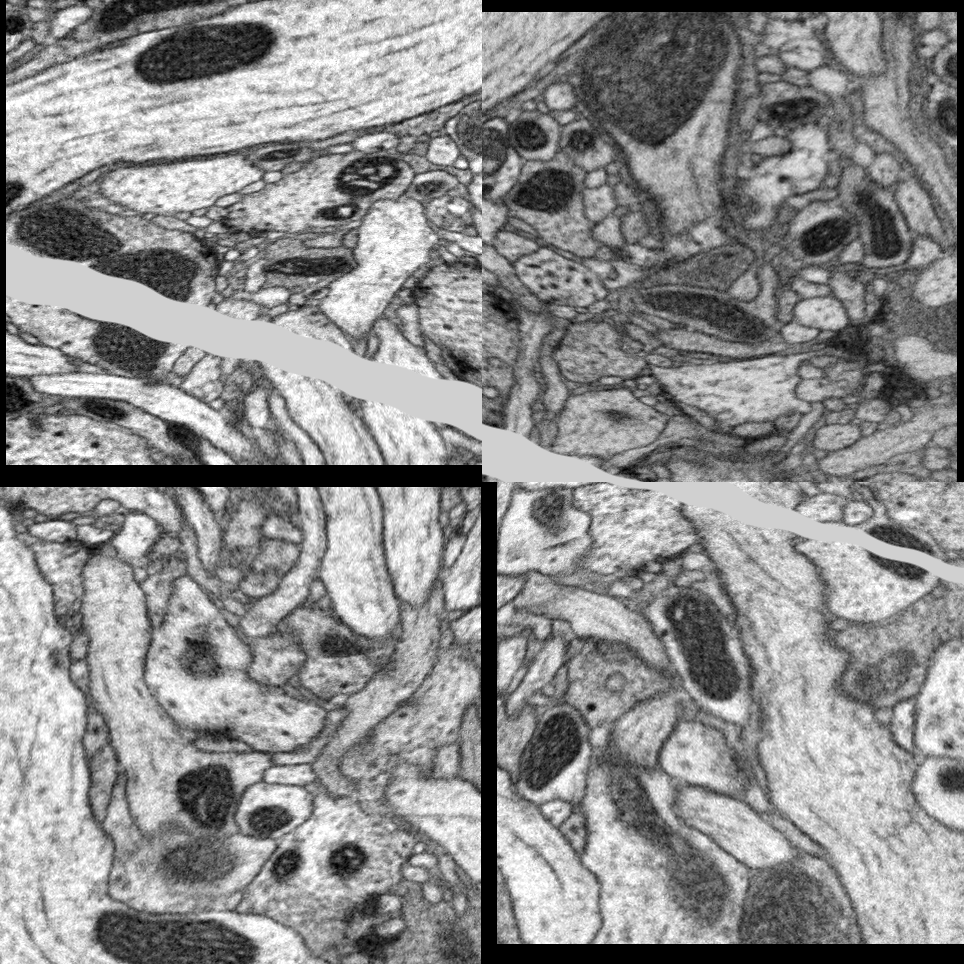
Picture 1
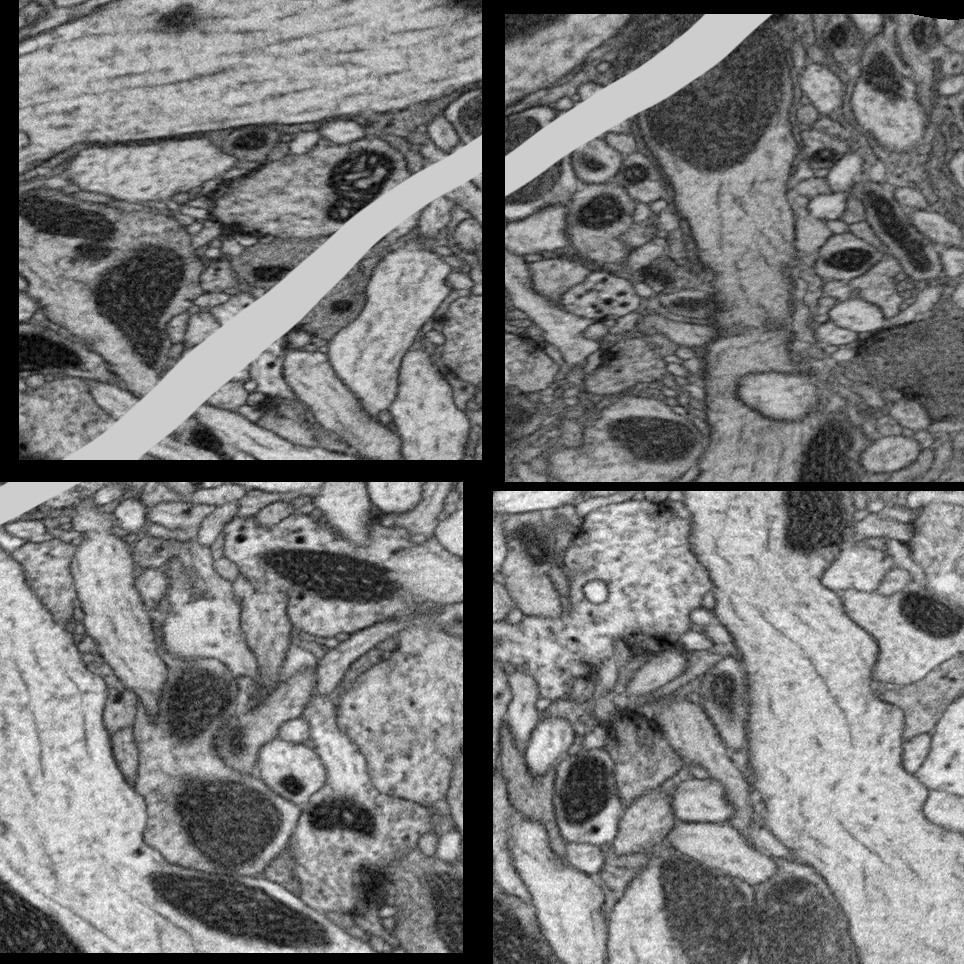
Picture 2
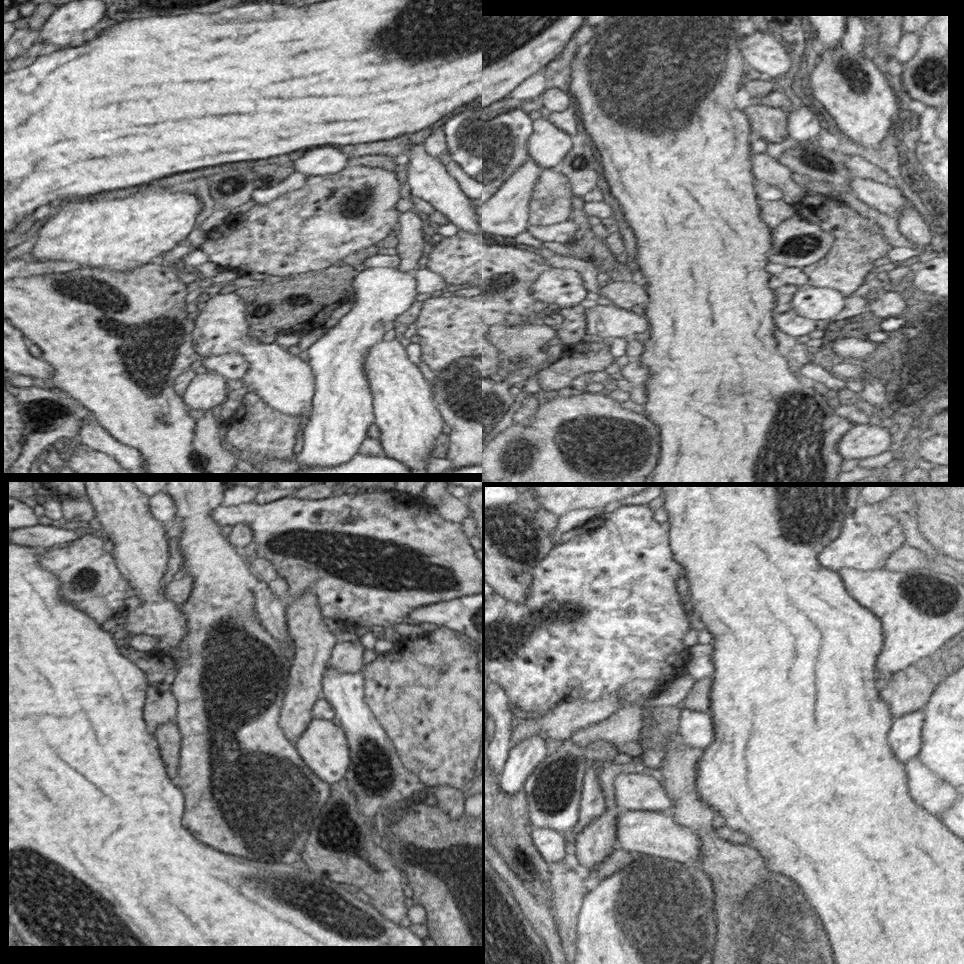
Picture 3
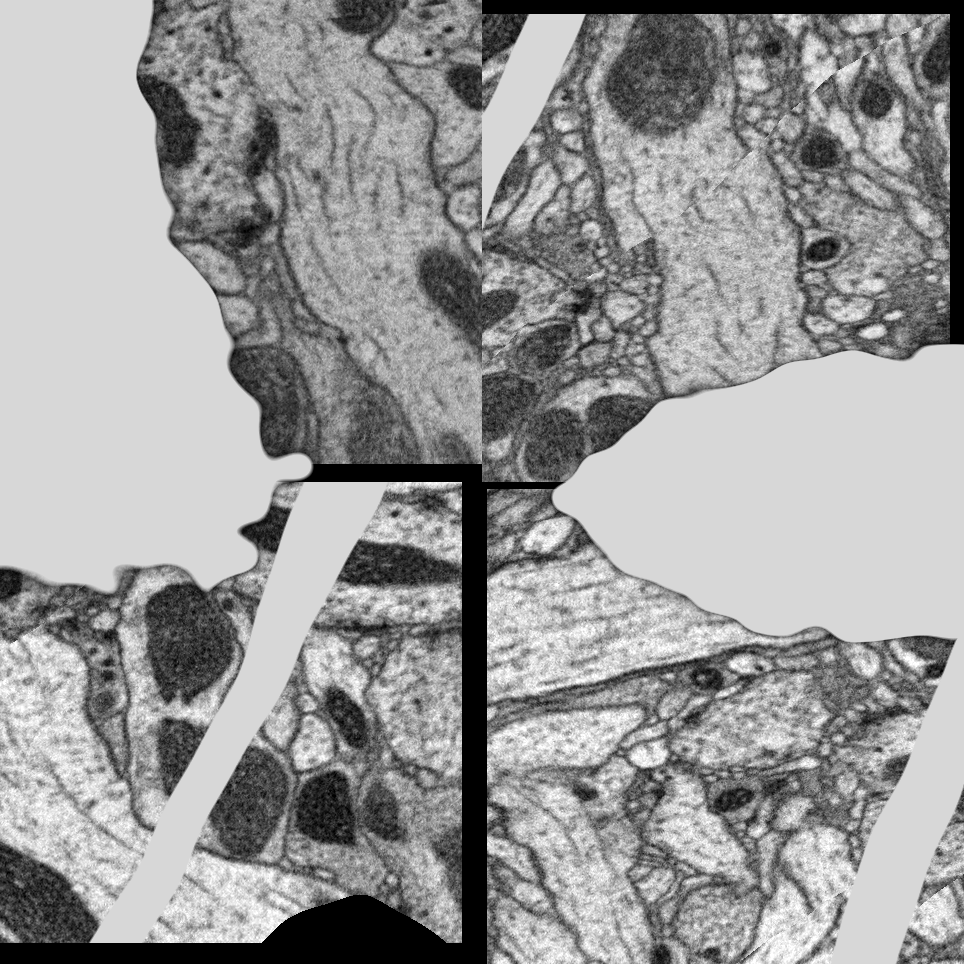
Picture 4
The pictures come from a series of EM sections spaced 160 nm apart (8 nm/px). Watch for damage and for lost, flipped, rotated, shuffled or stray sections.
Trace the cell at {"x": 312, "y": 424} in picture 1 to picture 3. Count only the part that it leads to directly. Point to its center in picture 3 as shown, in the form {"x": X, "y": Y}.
{"x": 284, "y": 382}

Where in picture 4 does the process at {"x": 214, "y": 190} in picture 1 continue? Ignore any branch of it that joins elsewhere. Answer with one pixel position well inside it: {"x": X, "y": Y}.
{"x": 578, "y": 739}

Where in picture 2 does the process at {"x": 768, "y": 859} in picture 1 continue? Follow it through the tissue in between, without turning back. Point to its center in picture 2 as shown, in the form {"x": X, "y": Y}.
{"x": 718, "y": 845}

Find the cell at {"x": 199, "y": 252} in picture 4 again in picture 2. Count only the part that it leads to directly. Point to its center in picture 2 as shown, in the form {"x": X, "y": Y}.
{"x": 704, "y": 801}

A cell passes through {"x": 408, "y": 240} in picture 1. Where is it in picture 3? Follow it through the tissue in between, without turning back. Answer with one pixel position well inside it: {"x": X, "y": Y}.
{"x": 343, "y": 411}

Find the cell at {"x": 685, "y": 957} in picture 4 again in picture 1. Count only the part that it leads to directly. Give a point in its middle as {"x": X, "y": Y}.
{"x": 206, "y": 380}

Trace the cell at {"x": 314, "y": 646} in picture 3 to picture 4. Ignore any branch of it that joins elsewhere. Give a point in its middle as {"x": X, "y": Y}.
{"x": 281, "y": 722}

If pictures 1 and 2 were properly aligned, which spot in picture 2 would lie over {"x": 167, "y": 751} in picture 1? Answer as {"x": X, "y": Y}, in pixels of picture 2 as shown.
{"x": 184, "y": 711}

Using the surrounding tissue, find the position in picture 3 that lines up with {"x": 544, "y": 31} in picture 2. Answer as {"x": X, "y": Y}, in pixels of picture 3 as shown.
{"x": 514, "y": 40}

